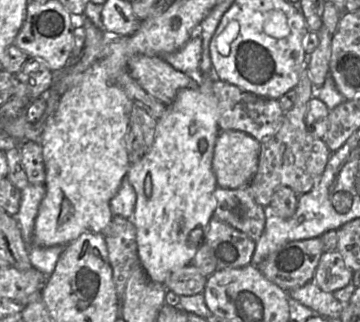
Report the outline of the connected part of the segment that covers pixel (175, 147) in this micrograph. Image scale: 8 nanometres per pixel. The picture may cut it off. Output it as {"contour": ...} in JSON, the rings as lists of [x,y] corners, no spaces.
{"contour":[[[213,74],[205,75],[200,81],[197,81],[197,86],[192,88],[184,88],[178,91],[174,101],[170,105],[166,106],[163,115],[156,121],[156,136],[153,145],[148,151],[145,152],[140,161],[129,166],[129,169],[126,173],[126,179],[136,192],[136,203],[131,220],[136,230],[136,243],[139,263],[149,279],[159,284],[164,285],[174,271],[191,263],[191,260],[195,256],[197,250],[205,241],[207,227],[216,208],[217,201],[214,196],[214,191],[218,185],[212,169],[212,160],[216,140],[221,130],[218,126],[218,101],[212,90],[213,78]]]}

